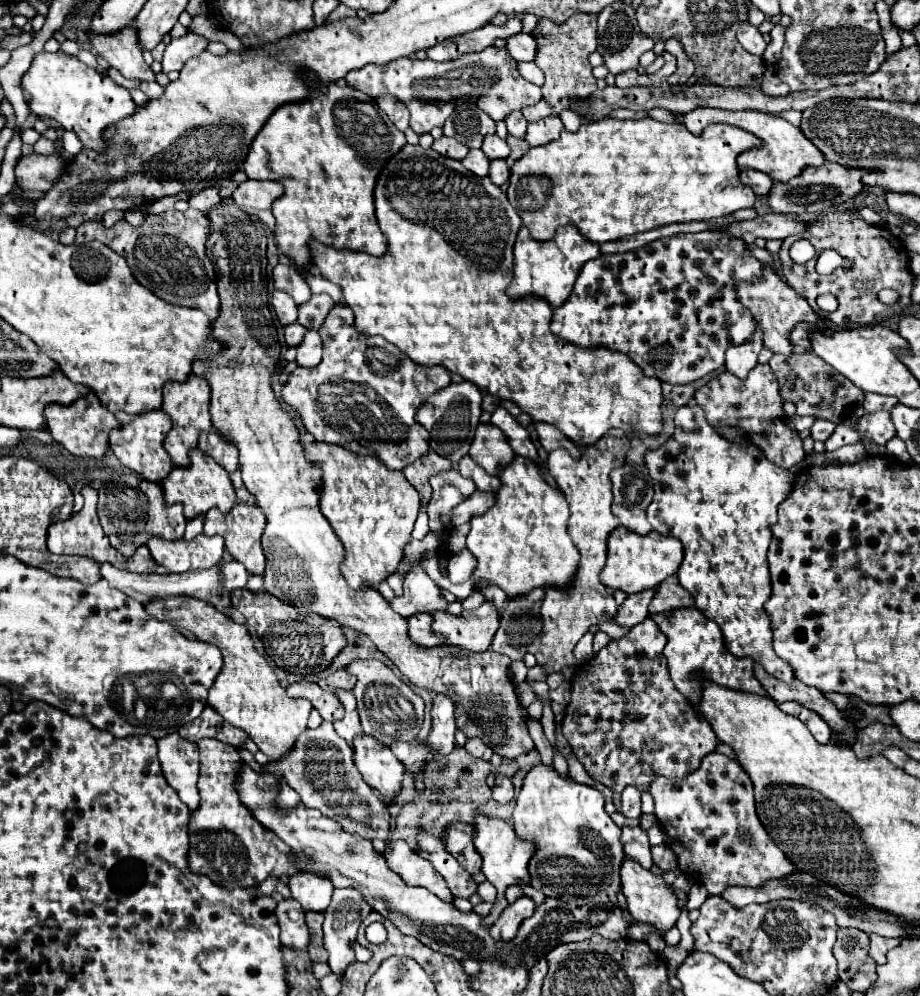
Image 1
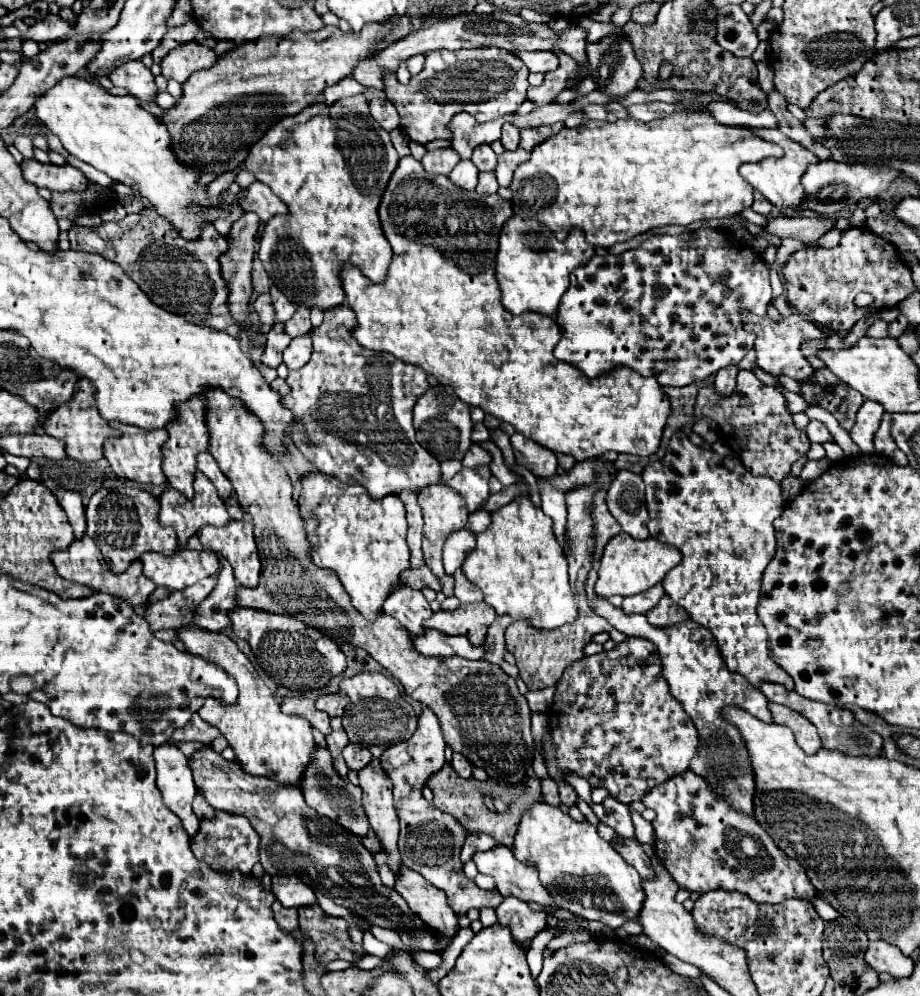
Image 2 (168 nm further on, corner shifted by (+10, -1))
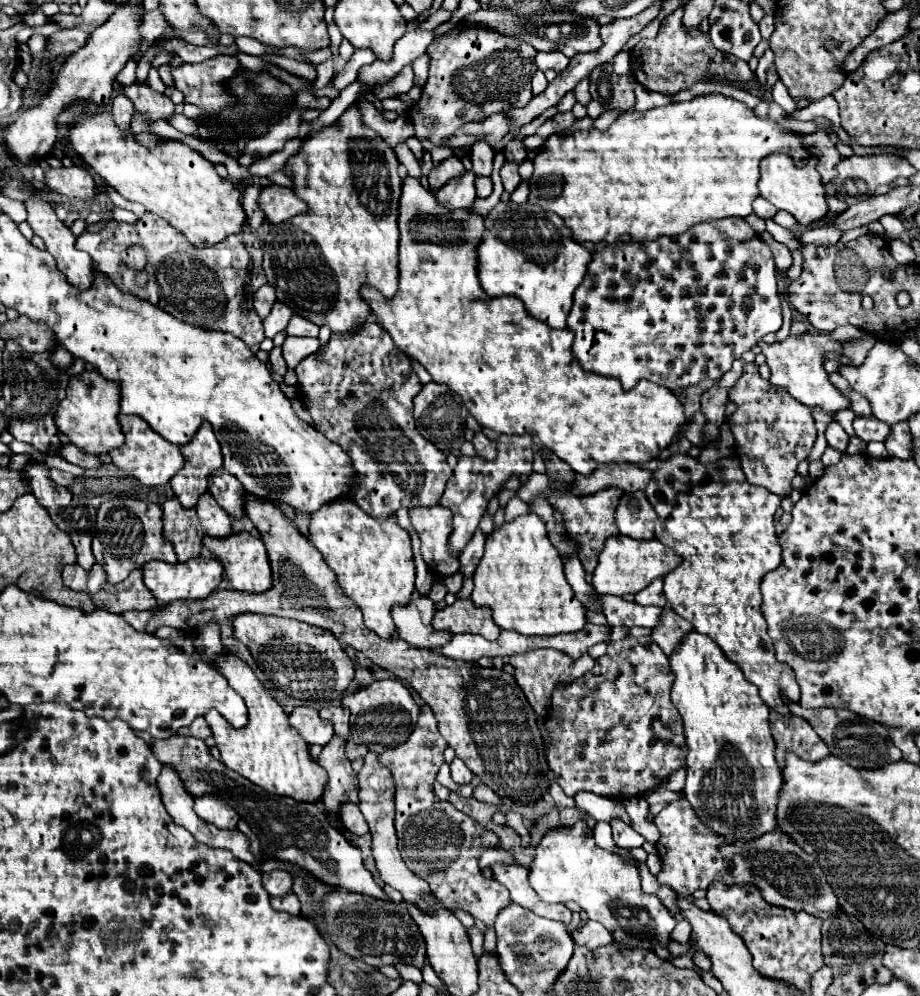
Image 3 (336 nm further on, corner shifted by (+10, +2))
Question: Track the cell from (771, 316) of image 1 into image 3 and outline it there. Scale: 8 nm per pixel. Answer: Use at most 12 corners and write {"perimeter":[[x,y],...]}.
{"perimeter":[[827,334],[761,344],[771,382],[827,414],[849,400],[829,382]]}

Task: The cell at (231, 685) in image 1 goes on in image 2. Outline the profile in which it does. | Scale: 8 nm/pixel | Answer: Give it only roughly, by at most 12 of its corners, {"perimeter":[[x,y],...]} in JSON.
{"perimeter":[[177,629],[185,649],[239,685],[207,697],[201,719],[247,773],[297,785],[315,747],[309,721],[285,715],[225,635]]}

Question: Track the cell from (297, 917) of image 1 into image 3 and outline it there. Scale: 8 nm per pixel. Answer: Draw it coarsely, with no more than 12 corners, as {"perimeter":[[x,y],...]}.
{"perimeter":[[295,892],[287,896],[271,898],[275,910],[289,914],[301,912],[299,898]]}

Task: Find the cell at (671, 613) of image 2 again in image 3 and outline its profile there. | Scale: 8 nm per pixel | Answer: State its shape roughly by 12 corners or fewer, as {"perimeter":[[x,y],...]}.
{"perimeter":[[667,610],[651,638],[671,656],[693,626]]}

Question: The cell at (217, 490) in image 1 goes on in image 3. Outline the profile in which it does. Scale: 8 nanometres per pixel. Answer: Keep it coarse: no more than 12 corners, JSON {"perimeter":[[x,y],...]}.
{"perimeter":[[165,500],[163,536],[179,562],[201,556],[203,536],[227,538],[219,510],[185,510]]}

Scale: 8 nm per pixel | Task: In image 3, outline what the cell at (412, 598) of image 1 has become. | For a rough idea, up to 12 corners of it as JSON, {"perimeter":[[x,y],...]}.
{"perimeter":[[413,594],[391,616],[401,640],[439,648],[451,632],[431,626],[433,602]]}

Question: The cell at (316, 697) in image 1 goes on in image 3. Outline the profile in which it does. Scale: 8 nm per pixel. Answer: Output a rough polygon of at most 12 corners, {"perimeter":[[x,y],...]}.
{"perimeter":[[295,708],[291,726],[307,744],[325,746],[333,724],[313,708]]}

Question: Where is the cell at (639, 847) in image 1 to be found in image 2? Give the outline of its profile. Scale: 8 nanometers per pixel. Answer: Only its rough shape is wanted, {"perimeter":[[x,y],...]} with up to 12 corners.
{"perimeter":[[637,839],[611,845],[643,879],[653,879],[649,857]]}

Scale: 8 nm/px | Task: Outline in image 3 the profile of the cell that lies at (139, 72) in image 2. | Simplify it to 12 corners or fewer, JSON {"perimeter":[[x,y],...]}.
{"perimeter":[[149,84],[123,92],[151,122],[169,120],[175,104]]}

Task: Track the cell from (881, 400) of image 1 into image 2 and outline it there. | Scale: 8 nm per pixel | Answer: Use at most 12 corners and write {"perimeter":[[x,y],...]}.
{"perimeter":[[865,401],[849,435],[863,453],[873,453],[873,435],[885,409]]}

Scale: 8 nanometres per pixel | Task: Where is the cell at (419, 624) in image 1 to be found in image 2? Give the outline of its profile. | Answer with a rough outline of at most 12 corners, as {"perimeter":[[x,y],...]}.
{"perimeter":[[435,629],[411,635],[415,649],[429,657],[483,657],[463,635]]}

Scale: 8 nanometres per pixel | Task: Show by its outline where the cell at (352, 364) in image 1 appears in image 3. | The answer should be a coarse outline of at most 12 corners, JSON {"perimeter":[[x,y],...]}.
{"perimeter":[[371,314],[297,368],[303,402],[385,520],[453,470],[413,424],[409,358]]}

